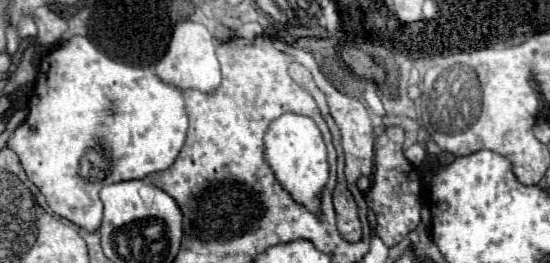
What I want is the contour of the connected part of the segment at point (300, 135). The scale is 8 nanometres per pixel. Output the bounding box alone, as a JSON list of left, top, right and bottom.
[265,114,329,210]

